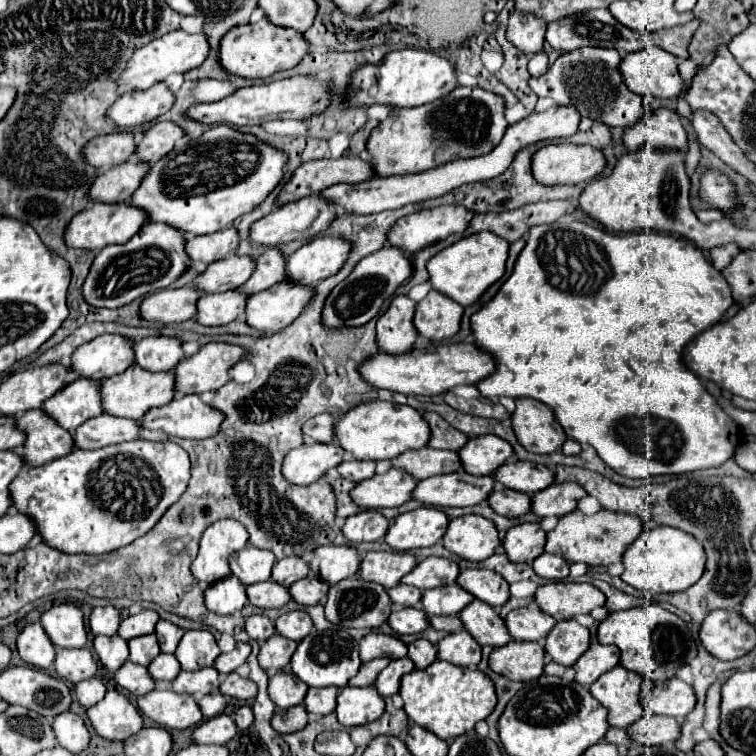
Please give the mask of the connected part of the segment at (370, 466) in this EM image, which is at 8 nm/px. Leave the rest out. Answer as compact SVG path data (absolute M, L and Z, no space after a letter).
M344 460L342 464L336 466L338 474L352 482L362 482L374 476L374 468L376 468L376 462L358 462L358 460Z

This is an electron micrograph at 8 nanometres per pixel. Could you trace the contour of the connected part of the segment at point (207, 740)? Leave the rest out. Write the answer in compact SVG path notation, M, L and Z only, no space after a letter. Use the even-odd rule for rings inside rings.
M220 714L216 718L204 720L198 724L192 732L192 742L194 744L220 744L224 746L230 738L234 738L238 732L232 716Z

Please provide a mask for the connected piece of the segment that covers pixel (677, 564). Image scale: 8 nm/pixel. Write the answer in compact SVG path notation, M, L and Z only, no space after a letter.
M656 526L642 532L638 540L626 546L622 554L622 564L624 564L624 572L620 574L620 578L638 590L682 592L700 580L706 564L706 554L694 536L678 528Z

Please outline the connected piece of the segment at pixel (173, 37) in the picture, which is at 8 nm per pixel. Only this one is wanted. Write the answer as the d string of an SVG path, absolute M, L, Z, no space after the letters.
M174 30L164 34L162 38L152 40L150 44L138 48L126 64L126 70L116 80L118 92L132 92L132 90L146 90L158 82L164 82L167 77L173 77L198 68L208 56L208 40L202 32L188 34L184 30Z

